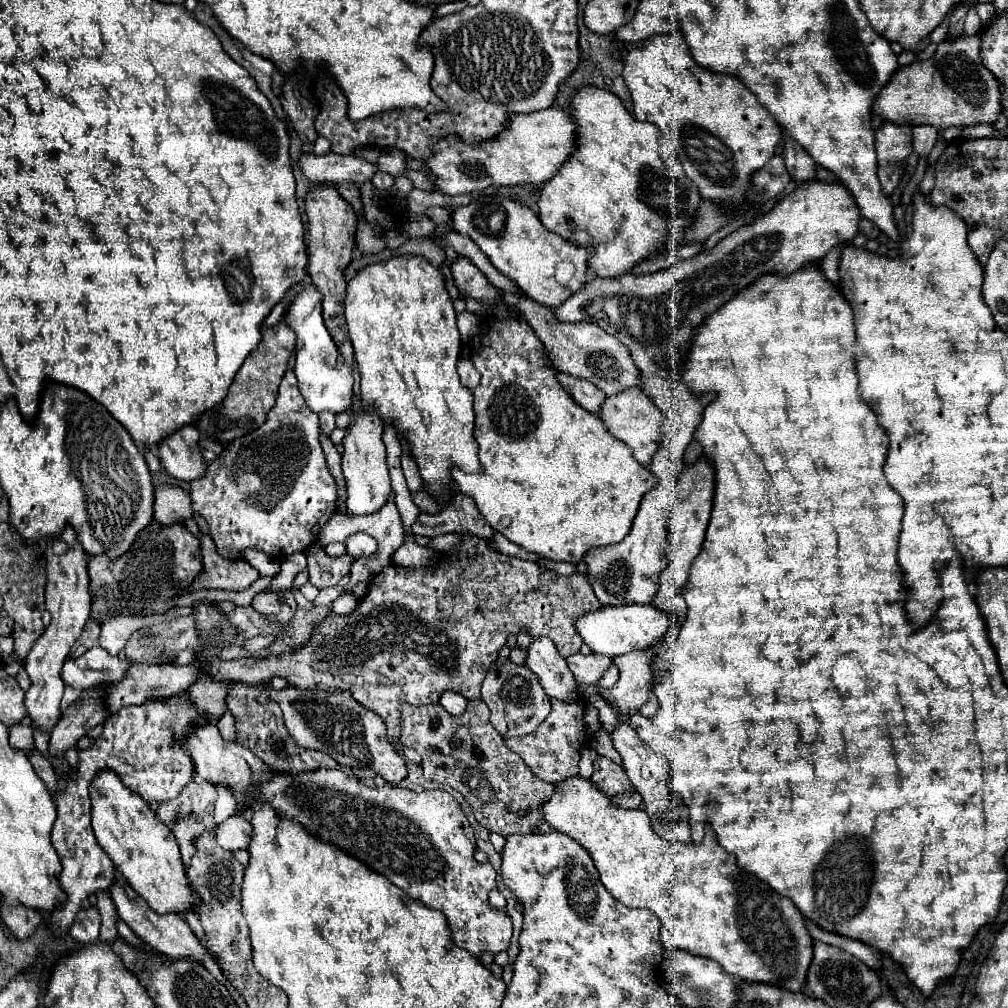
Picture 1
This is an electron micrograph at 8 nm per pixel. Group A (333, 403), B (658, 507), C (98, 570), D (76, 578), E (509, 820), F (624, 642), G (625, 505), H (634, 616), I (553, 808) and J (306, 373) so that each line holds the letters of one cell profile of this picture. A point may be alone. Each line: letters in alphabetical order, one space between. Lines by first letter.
A J
B
C
D
E
F H
G
I

